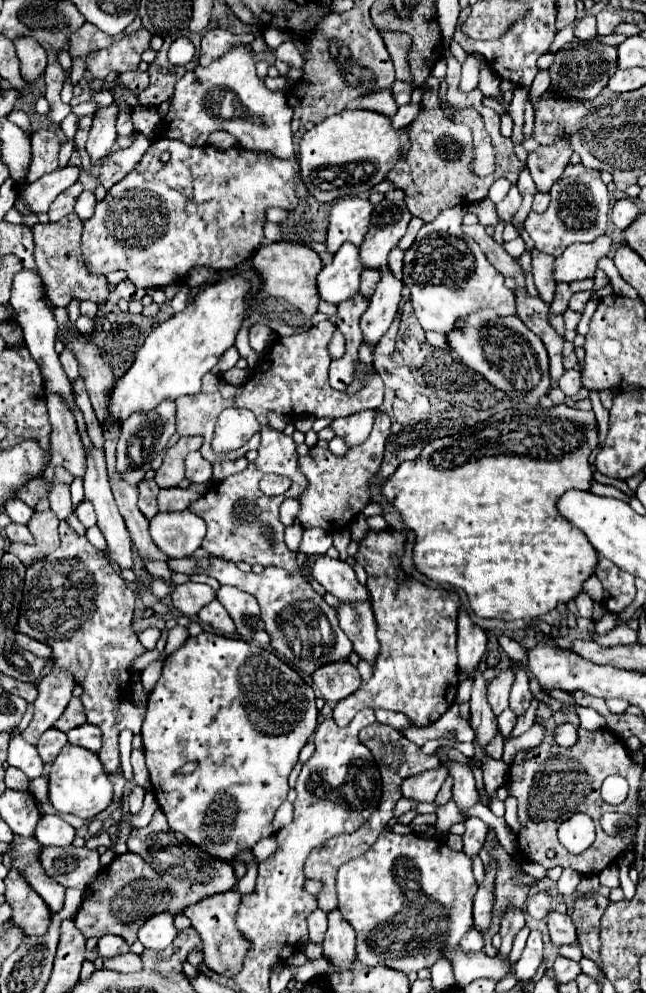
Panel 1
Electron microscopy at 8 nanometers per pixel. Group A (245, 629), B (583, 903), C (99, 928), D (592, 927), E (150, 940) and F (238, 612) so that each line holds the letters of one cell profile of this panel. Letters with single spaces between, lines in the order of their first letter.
A F
B D
C
E

